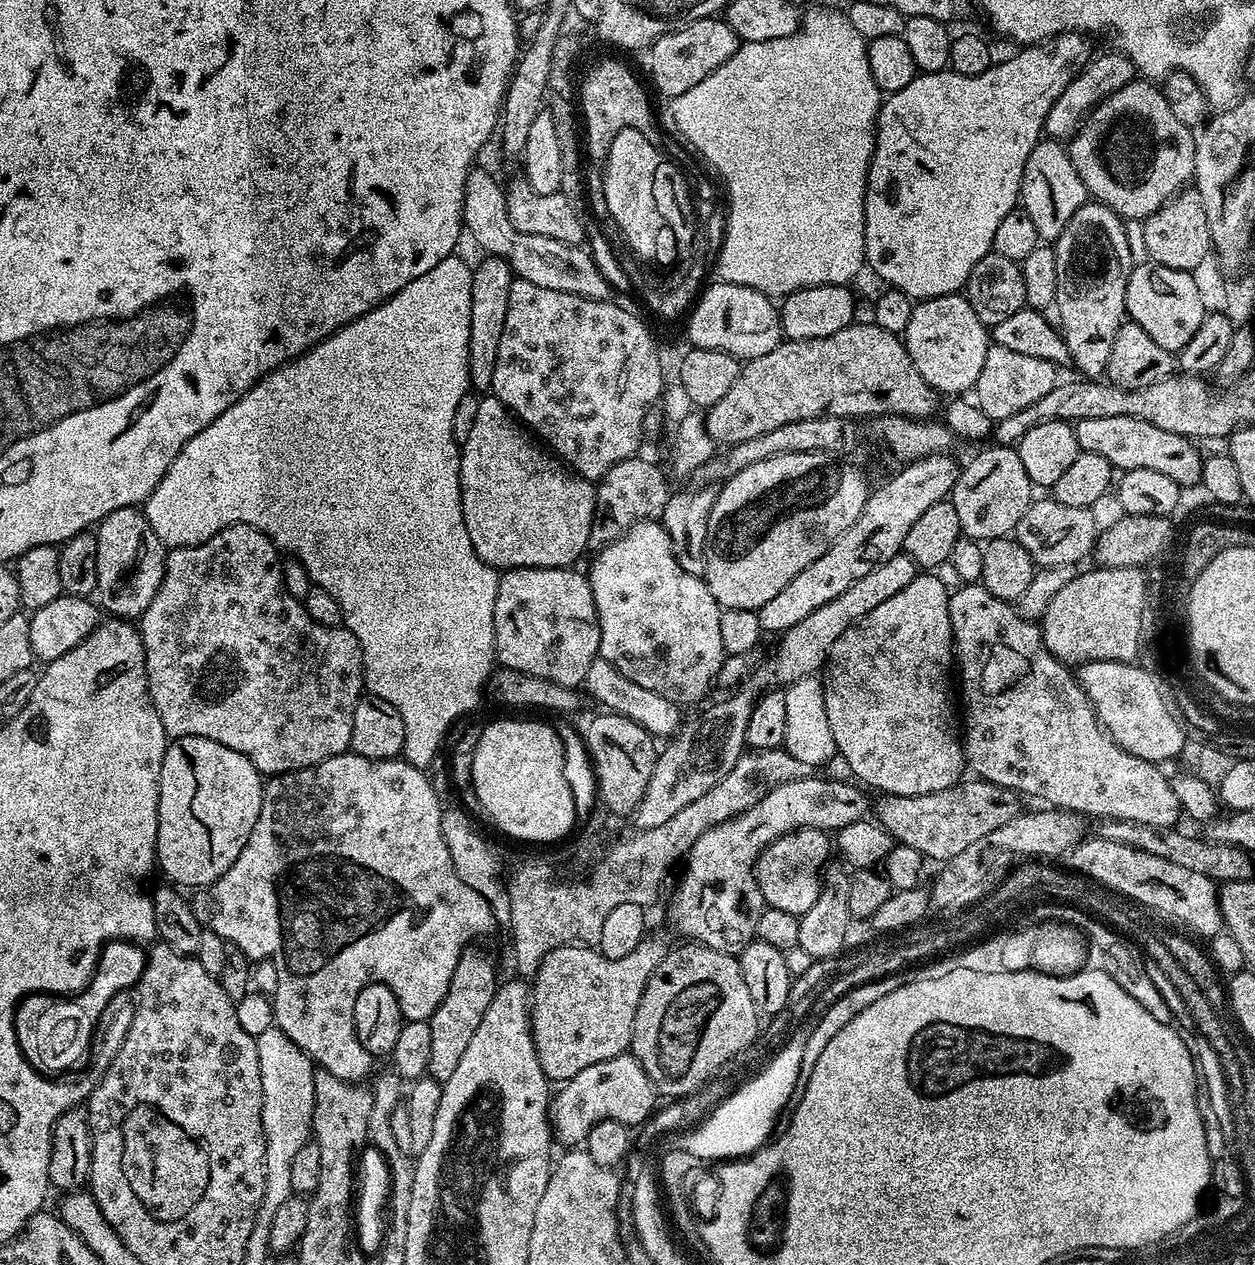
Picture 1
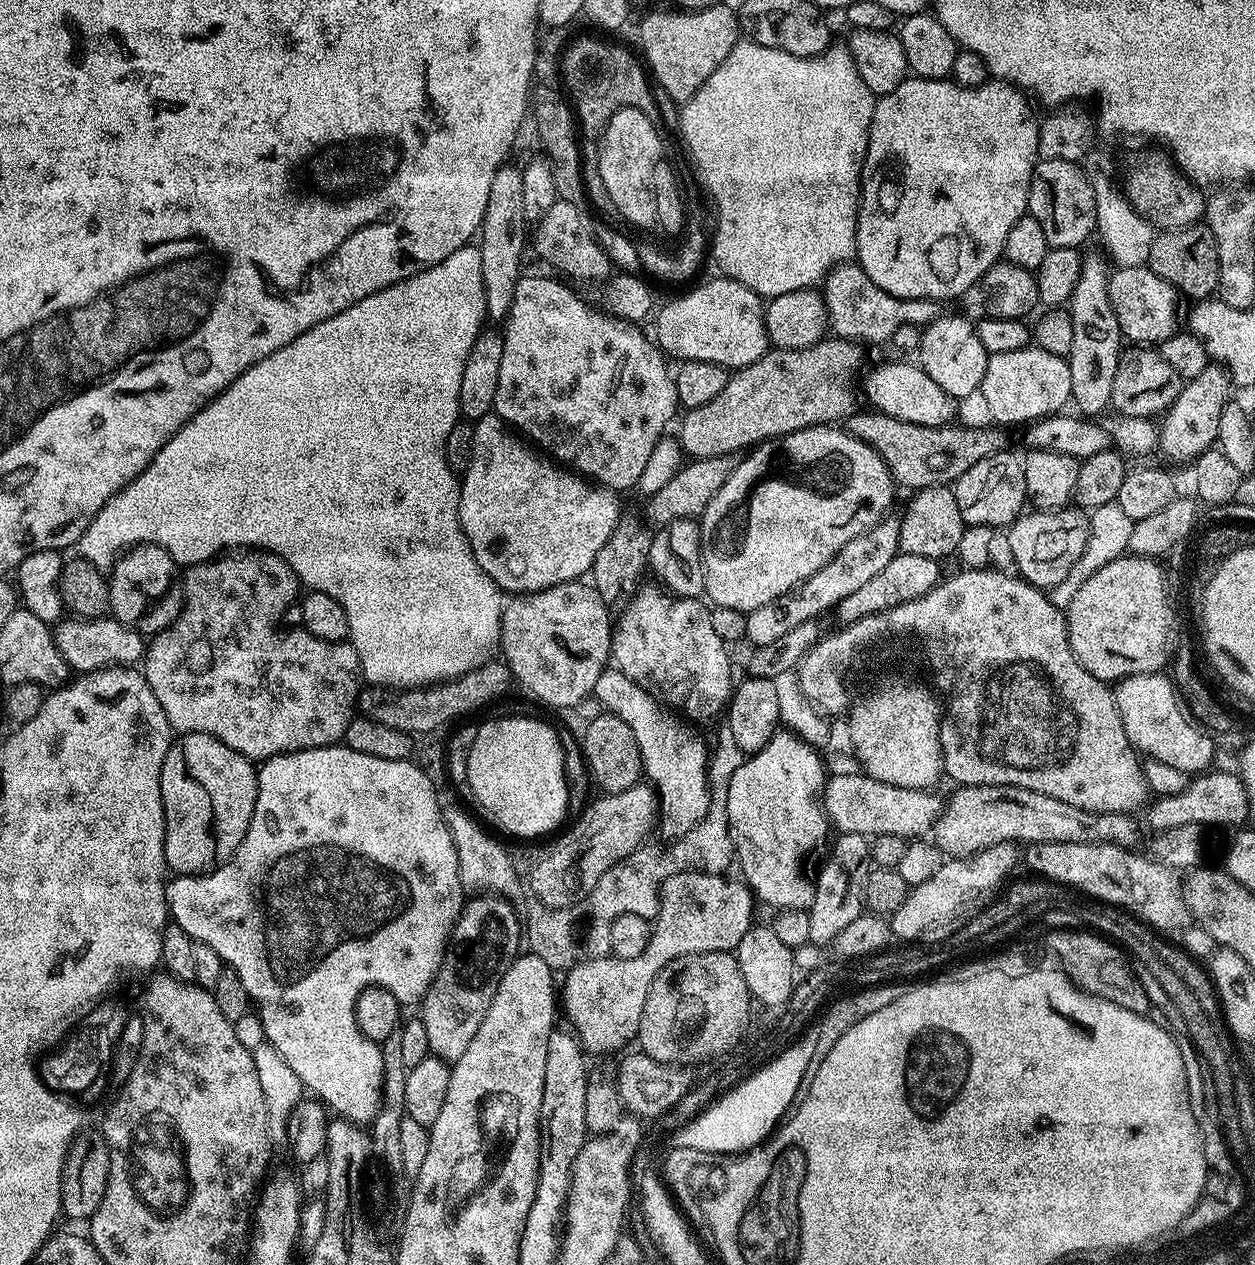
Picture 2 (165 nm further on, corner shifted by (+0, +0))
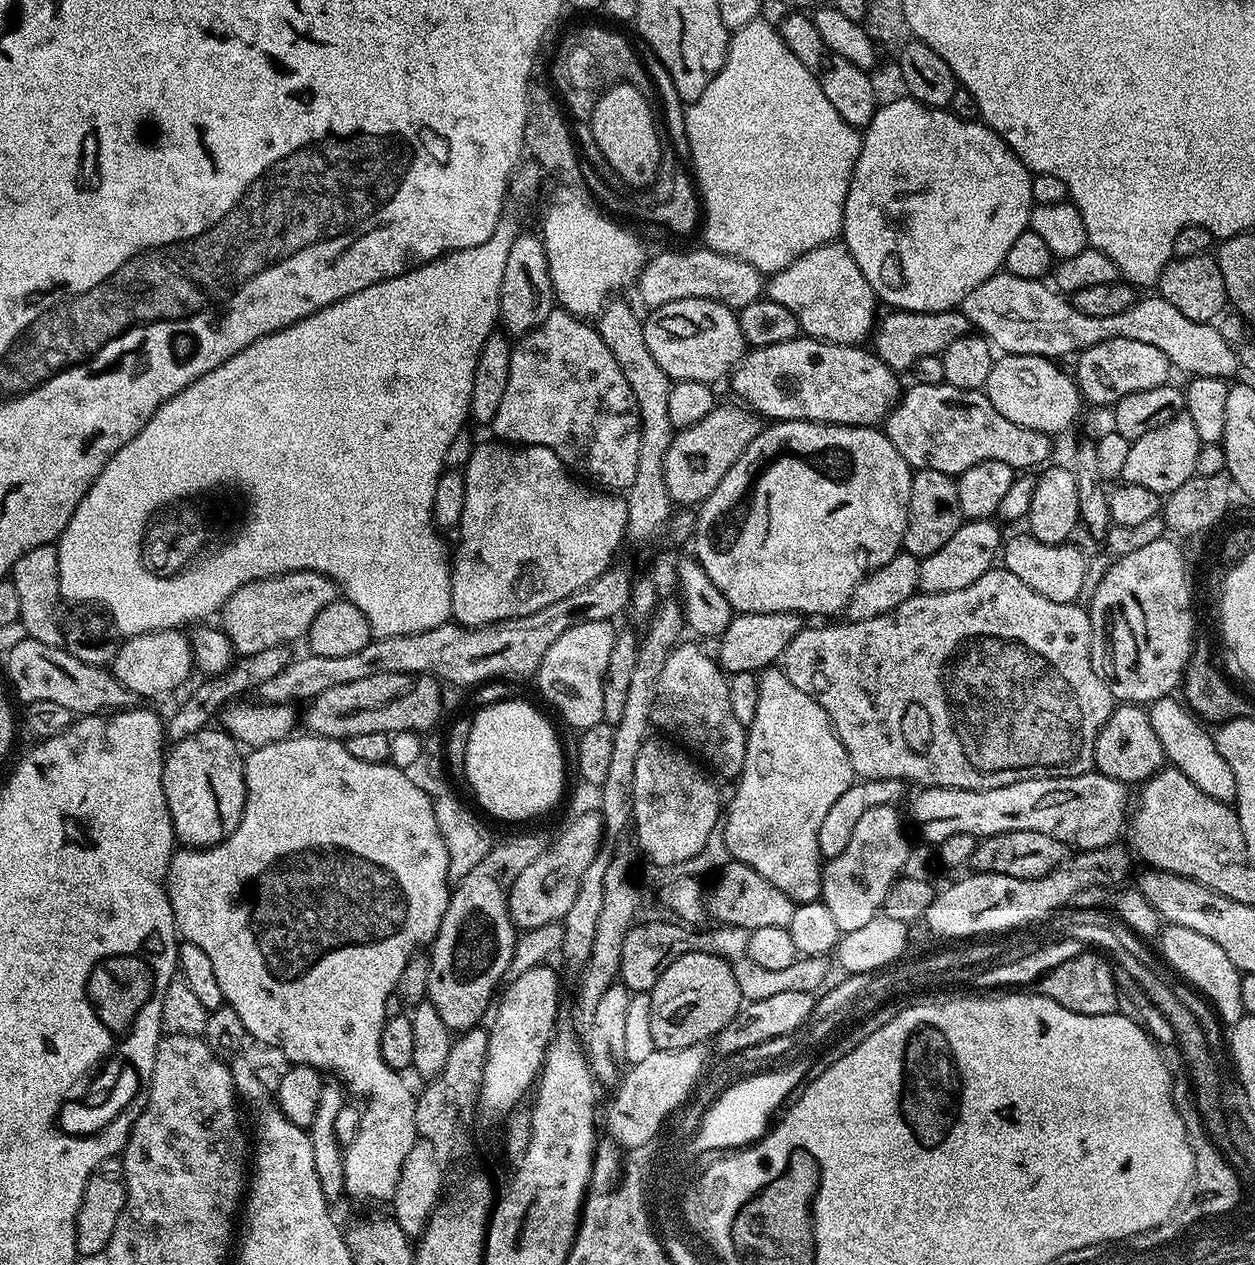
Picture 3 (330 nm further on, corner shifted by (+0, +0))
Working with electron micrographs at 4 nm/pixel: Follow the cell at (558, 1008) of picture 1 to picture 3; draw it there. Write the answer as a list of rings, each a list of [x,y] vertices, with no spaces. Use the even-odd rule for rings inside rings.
[[[737,860],[728,862],[721,870],[716,885],[710,888],[707,902],[711,919],[717,925],[728,924],[731,928],[742,926],[749,930],[762,926],[787,928],[790,918],[794,918],[797,906],[789,896],[782,894],[782,890],[778,890],[778,886],[770,886],[770,882],[766,882],[766,878],[758,874],[758,870]]]

